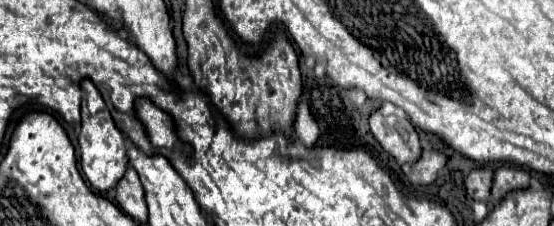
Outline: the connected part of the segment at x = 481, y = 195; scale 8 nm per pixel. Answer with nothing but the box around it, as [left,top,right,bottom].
[465,168,493,202]

